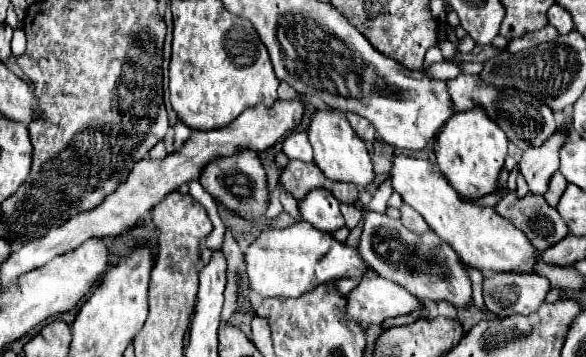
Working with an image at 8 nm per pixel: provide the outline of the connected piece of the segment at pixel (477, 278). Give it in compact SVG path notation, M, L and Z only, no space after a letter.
M465 266L465 270L467 270L467 274L469 274L469 278L471 278L471 282L473 282L473 300L475 300L475 304L479 306L479 308L485 308L483 304L481 304L481 290L483 290L483 272L481 270L477 270L477 268L471 268L471 266Z

